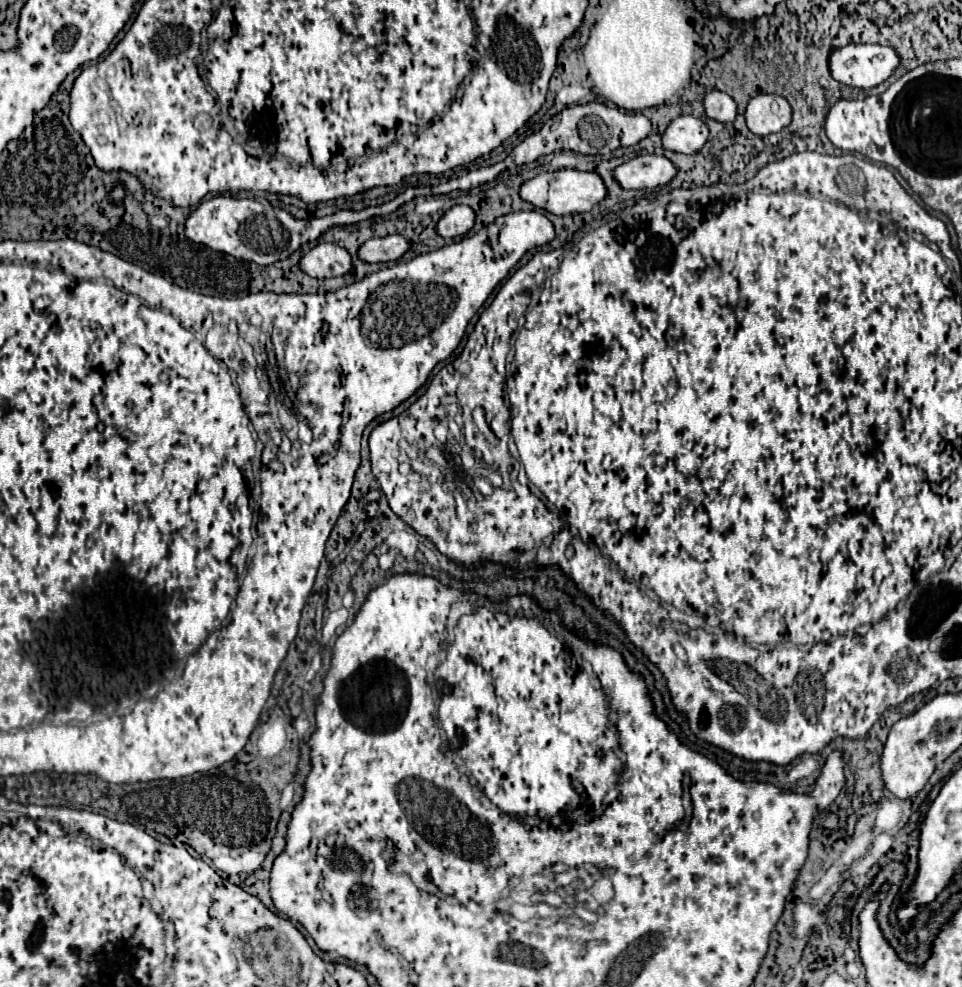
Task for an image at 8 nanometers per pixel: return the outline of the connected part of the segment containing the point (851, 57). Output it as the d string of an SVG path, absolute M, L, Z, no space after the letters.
M850 44L830 56L832 78L864 90L886 82L898 64L900 56L896 50L880 44Z

